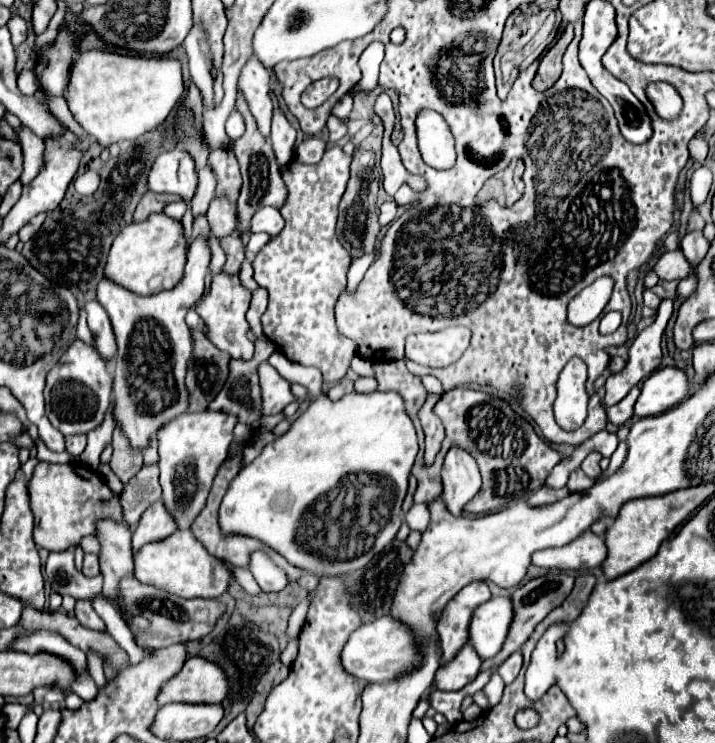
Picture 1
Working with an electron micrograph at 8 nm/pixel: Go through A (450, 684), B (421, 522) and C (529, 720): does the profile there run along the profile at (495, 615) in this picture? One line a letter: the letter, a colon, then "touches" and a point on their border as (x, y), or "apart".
A: touches (474, 652)
B: apart
C: apart

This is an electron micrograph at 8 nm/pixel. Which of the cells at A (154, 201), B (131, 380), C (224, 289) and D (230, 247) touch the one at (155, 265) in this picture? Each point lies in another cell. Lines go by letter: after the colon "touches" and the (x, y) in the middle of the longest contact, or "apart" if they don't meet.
A: touches (147, 217)
B: touches (151, 293)
C: apart
D: apart

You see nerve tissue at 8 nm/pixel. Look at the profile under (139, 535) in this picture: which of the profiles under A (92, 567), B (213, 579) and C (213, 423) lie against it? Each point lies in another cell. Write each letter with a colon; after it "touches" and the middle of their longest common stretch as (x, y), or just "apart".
A: apart
B: touches (155, 540)
C: touches (170, 512)

